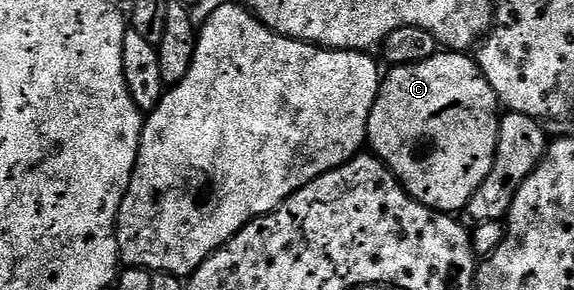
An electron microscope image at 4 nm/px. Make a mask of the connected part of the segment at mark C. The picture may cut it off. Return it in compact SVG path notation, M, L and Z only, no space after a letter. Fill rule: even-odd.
M439 51L434 56L424 59L415 65L395 65L389 70L390 74L381 78L376 95L376 103L372 103L372 115L368 115L368 127L366 128L366 140L368 149L373 156L378 157L394 173L394 177L408 190L410 196L416 198L422 205L430 209L436 209L439 213L458 215L465 210L466 205L476 195L476 187L488 179L488 171L492 171L492 163L496 155L496 143L498 142L498 123L500 120L500 106L498 97L492 91L488 79L478 70L478 62L473 56L462 51Z

